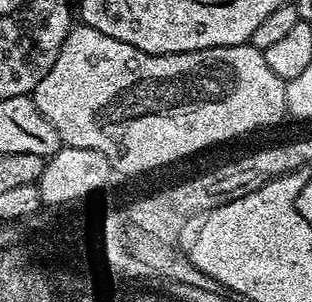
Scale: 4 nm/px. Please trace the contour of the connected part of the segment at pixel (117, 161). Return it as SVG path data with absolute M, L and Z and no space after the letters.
M73 27L69 32L66 42L62 42L62 50L58 50L58 58L54 66L50 66L50 74L38 82L38 86L32 91L31 98L38 106L38 110L58 130L61 141L69 148L85 148L86 150L98 150L110 162L113 173L124 176L140 176L143 172L152 172L155 168L164 168L175 160L184 160L203 148L212 148L215 144L224 144L235 136L244 136L247 132L256 132L259 128L268 128L276 124L280 119L285 119L288 107L286 106L285 81L274 74L266 64L261 49L254 47L249 42L238 46L214 46L197 52L175 52L174 54L162 54L151 56L134 46L126 46L126 42L118 42L110 38L110 34L102 34L102 30Z

